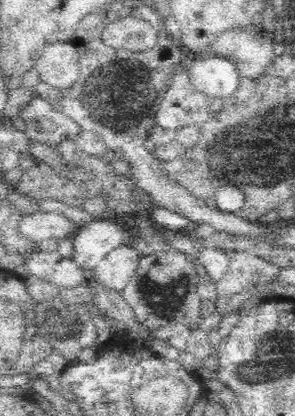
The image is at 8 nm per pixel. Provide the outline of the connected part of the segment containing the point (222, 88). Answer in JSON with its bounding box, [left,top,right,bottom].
[189,57,241,97]

